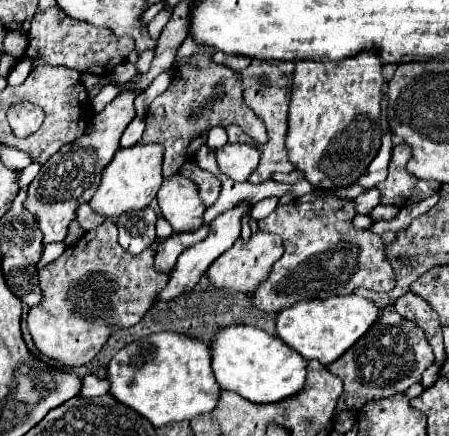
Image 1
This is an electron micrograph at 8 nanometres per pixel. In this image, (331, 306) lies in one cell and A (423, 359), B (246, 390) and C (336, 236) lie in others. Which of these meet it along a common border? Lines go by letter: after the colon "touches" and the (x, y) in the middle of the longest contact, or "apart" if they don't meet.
A: touches (357, 340)
B: touches (290, 348)
C: touches (315, 298)

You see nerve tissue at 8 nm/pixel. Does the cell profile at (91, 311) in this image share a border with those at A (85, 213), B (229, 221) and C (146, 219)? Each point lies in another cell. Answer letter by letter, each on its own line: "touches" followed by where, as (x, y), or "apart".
A: touches (97, 226)
B: touches (163, 288)
C: touches (121, 245)

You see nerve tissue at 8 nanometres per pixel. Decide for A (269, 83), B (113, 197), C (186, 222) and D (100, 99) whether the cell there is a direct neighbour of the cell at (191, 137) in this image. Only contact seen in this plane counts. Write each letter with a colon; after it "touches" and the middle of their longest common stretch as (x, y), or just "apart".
A: touches (253, 112)
B: touches (162, 154)
C: touches (171, 175)
D: apart

